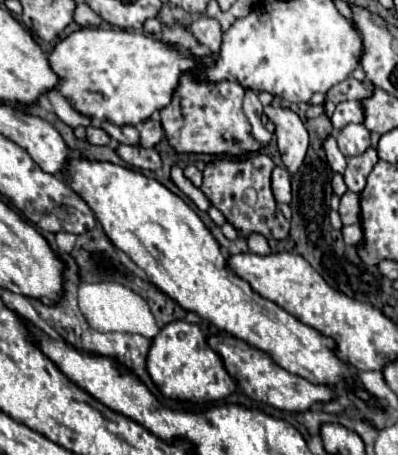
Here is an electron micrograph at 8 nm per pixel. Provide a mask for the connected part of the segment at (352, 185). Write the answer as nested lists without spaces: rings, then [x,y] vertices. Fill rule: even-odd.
[[[373,148],[347,160],[347,170],[343,172],[343,178],[345,178],[345,184],[349,186],[351,192],[361,192],[365,188],[365,180],[369,176],[369,172],[373,170],[373,166],[377,164],[377,160],[379,158]]]

